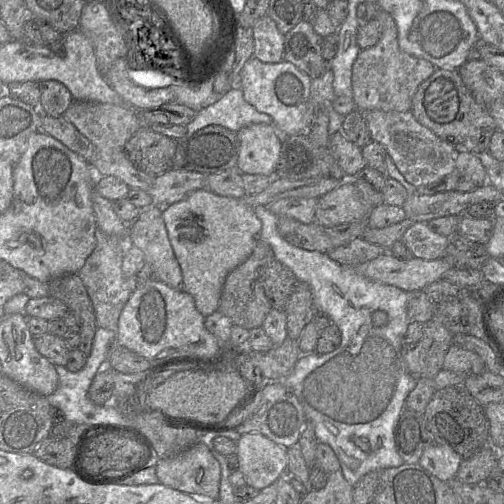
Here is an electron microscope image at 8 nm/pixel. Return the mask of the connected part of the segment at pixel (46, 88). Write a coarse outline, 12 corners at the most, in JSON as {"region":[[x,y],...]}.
{"region":[[38,83],[42,115],[59,117],[73,103],[65,85]]}

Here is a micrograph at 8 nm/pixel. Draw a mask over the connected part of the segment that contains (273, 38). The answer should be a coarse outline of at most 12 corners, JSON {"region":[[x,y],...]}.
{"region":[[268,15],[251,32],[255,58],[283,60],[284,35]]}

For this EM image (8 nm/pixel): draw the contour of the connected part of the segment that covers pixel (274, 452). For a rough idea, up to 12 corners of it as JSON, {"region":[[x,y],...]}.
{"region":[[257,432],[237,441],[238,469],[260,491],[286,474],[287,448]]}

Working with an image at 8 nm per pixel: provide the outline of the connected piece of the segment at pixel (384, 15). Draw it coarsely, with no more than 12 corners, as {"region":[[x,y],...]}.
{"region":[[378,7],[352,66],[356,110],[410,111],[436,67],[399,48]]}

